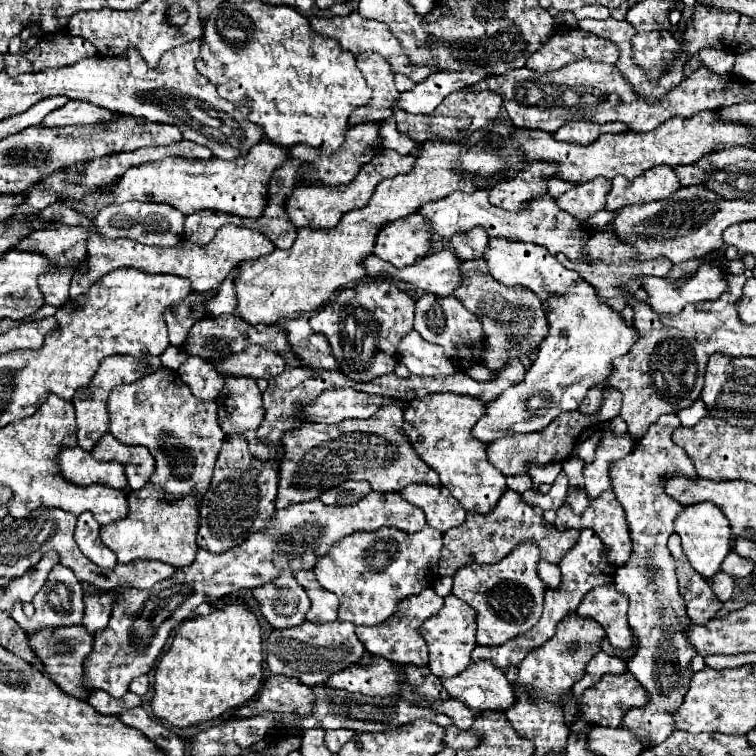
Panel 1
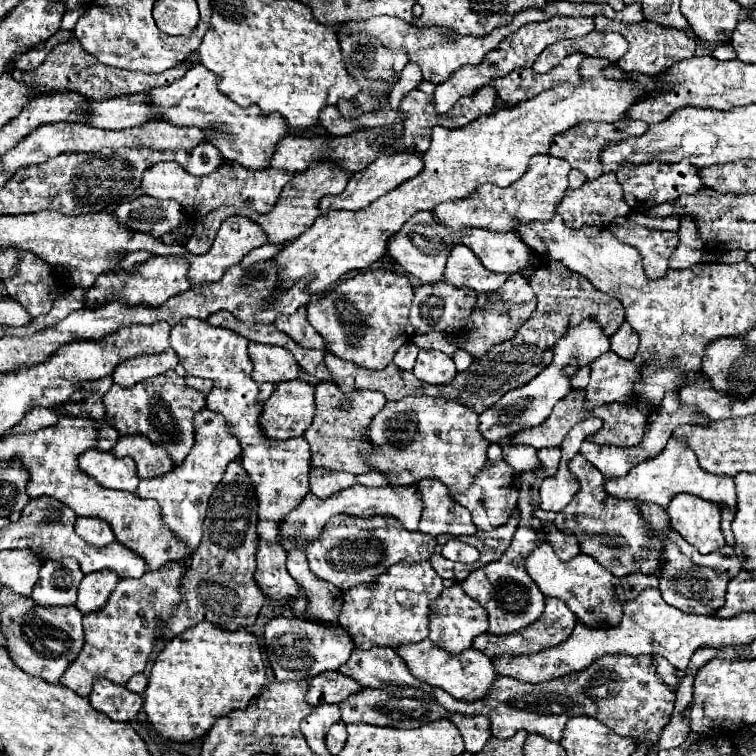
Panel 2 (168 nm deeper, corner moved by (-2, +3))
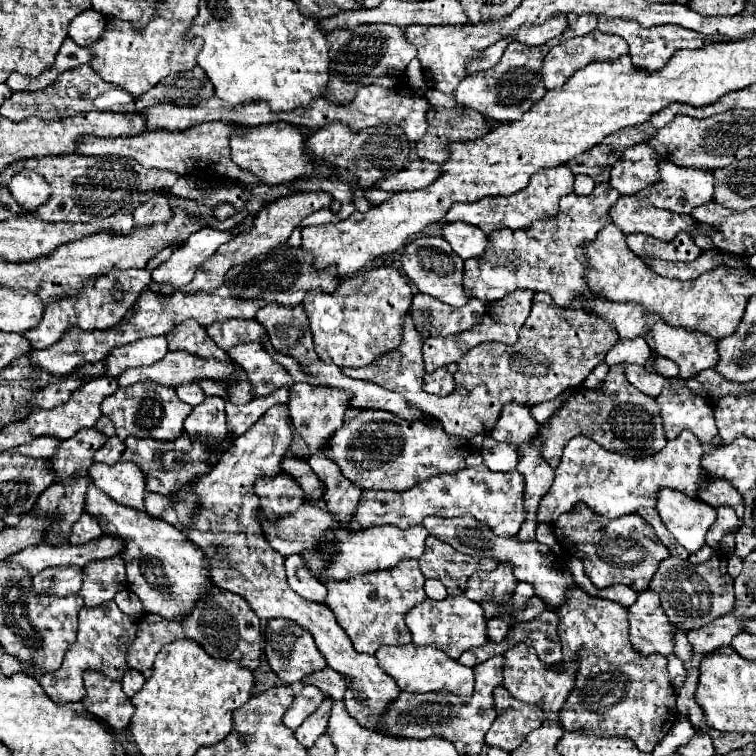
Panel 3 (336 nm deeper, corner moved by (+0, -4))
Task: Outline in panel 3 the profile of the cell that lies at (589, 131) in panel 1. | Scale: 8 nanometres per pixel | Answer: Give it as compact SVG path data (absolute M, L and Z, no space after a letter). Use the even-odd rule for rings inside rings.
M651 123L633 125L627 129L621 129L619 133L611 133L601 145L595 145L579 159L569 161L567 165L573 169L573 173L583 173L595 179L595 183L607 183L609 181L609 169L613 167L613 161L621 157L621 149L629 145L637 145L639 141L647 141L657 135L657 129Z

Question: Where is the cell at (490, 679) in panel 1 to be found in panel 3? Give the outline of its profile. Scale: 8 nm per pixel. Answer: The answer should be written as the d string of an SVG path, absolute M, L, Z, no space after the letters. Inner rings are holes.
M413 643L399 645L399 647L381 647L375 653L379 667L391 675L401 691L409 693L429 693L429 691L441 691L449 689L451 693L457 693L457 697L467 699L473 693L473 669L457 663L455 659L447 657L443 651L433 647L417 647Z

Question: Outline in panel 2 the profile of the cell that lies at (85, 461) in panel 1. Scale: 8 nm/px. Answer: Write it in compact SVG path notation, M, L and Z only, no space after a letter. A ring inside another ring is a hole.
M95 448L79 456L79 468L105 488L135 492L135 486L139 484L135 462L131 462L131 458L115 458L113 454Z

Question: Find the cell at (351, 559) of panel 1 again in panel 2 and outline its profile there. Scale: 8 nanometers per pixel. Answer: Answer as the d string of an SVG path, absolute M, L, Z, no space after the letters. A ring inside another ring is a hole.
M335 516L323 528L321 538L307 546L307 560L311 572L321 580L331 582L339 590L349 590L353 586L373 586L379 574L397 562L427 562L435 552L437 538L431 538L419 530L405 530L395 518L351 518Z

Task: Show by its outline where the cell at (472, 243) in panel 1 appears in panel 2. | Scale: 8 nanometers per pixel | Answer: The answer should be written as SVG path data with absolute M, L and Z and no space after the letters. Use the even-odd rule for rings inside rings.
M537 154L531 158L527 172L523 178L507 188L499 188L493 184L483 184L475 194L463 200L455 202L443 202L439 204L433 214L437 220L455 236L467 234L471 228L487 228L487 230L515 230L515 222L525 218L525 222L533 220L547 220L553 218L557 204L561 202L565 190L567 190L567 174L569 174L569 164L553 158L549 154ZM497 224L497 226L495 226Z

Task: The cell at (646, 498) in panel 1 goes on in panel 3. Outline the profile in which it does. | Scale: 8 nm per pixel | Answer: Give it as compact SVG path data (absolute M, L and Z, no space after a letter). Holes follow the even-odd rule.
M665 381L657 403L661 407L667 439L677 437L685 429L703 443L709 443L717 435L713 407L699 393L687 389L683 383Z

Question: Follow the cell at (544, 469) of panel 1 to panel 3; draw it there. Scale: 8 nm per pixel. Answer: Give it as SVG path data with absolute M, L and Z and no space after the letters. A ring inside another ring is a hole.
M487 437L481 445L483 463L491 471L509 471L517 467L517 447L509 443L499 443L491 437Z

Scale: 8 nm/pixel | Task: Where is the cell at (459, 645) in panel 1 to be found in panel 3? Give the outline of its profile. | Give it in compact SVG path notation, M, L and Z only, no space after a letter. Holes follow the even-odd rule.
M463 593L457 597L447 597L443 601L425 599L405 615L405 625L409 627L415 645L431 645L451 659L457 659L463 651L483 645L487 641L483 609L477 601L471 601Z

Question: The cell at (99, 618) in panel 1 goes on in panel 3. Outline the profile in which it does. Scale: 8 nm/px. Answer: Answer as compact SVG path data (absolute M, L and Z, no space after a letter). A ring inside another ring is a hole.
M109 557L83 567L83 587L79 593L85 607L99 607L113 599L119 589L125 589L125 585L125 561L121 557Z

